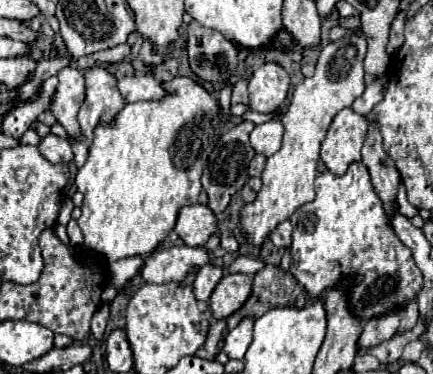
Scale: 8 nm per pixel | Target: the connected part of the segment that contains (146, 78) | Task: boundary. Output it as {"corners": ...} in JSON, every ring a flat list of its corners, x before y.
{"corners":[[150,73,122,77,122,79,118,79,118,89,120,89,120,95,124,97,126,103,160,99,164,95,164,89]]}

